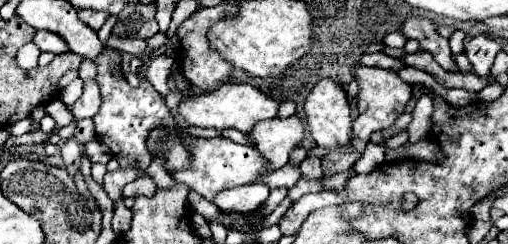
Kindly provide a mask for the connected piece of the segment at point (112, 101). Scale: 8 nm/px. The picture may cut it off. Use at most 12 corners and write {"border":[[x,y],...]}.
{"border":[[121,54],[95,60],[103,104],[97,138],[119,168],[147,170],[155,126],[171,128],[163,96],[147,80],[111,76]]}

